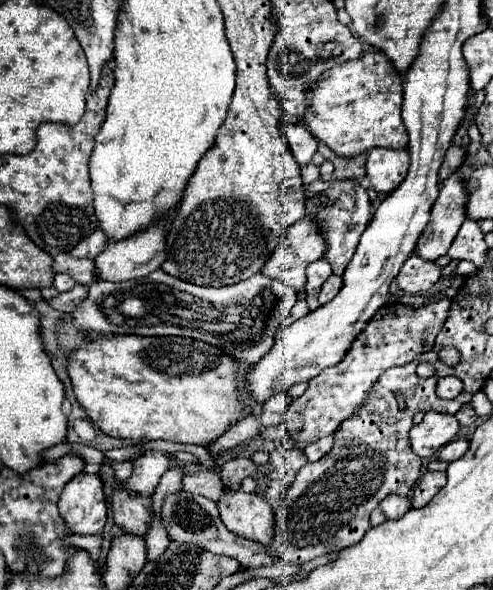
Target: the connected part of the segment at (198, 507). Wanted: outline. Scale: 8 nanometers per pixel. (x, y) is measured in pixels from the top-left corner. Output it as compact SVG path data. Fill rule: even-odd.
M177 492L177 494L167 496L163 502L161 520L163 520L163 526L167 528L167 534L171 540L175 540L179 544L197 544L213 554L231 556L241 562L241 568L259 568L259 566L267 566L273 562L271 554L267 554L261 544L251 542L251 540L227 530L219 518L219 510L217 510L215 502L205 496L197 496L197 494L189 494L189 492Z

